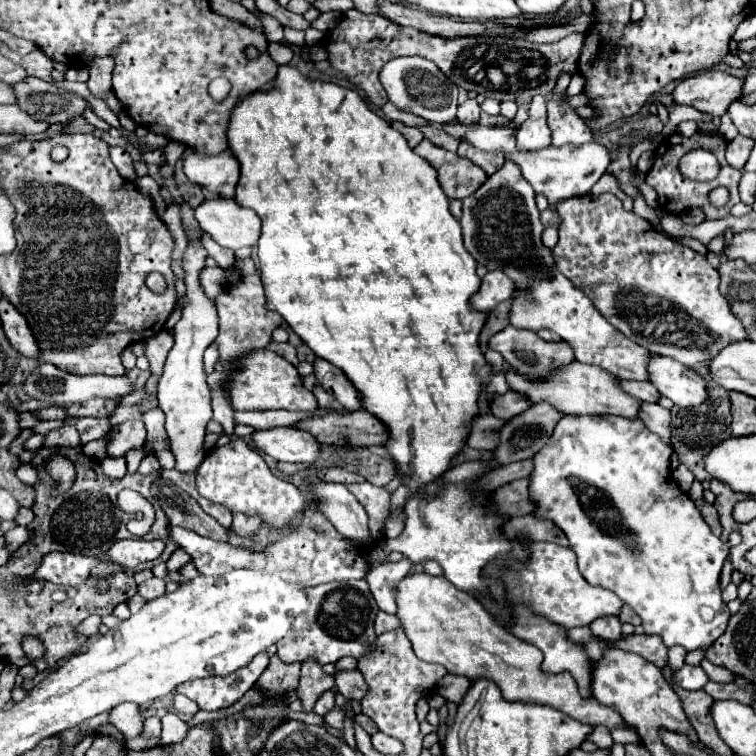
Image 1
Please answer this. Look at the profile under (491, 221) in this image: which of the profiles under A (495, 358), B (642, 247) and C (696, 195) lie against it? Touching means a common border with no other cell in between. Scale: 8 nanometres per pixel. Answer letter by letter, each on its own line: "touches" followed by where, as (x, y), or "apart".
A: apart
B: touches (597, 308)
C: apart

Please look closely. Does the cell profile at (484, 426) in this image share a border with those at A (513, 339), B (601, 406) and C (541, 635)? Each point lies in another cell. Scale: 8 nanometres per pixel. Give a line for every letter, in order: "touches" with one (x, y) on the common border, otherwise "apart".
A: apart
B: apart
C: touches (470, 429)

